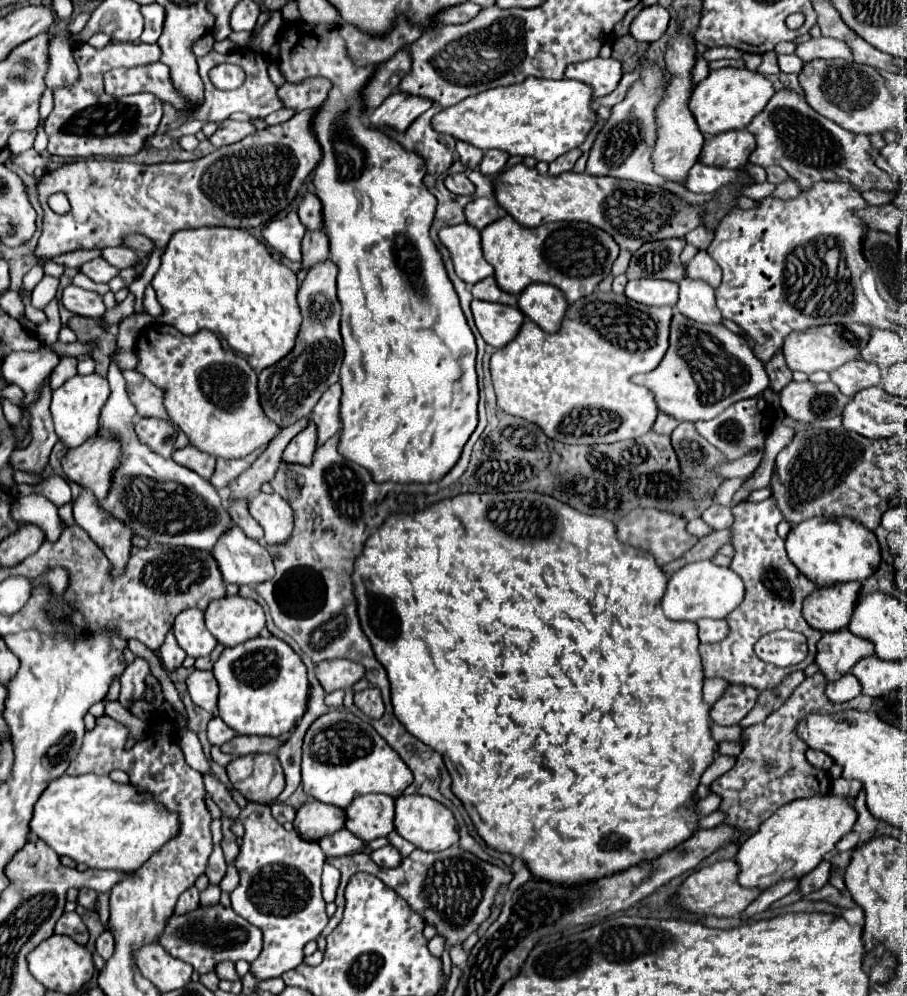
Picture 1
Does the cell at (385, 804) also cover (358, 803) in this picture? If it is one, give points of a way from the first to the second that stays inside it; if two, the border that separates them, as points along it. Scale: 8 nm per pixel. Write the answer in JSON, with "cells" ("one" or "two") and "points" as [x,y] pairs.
{"cells":"one","points":[[381,797],[365,800]]}

